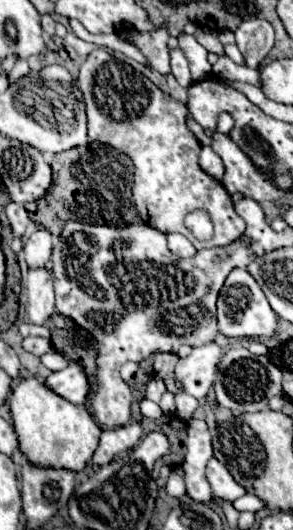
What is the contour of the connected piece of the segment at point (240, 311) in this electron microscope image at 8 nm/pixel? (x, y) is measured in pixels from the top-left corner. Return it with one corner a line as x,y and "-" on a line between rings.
235,268
227,280
225,286
219,292
217,300
217,320
219,330
225,336
251,336
251,338
267,338
273,336
277,328
277,316
271,310
263,290
253,280
253,276
245,268

